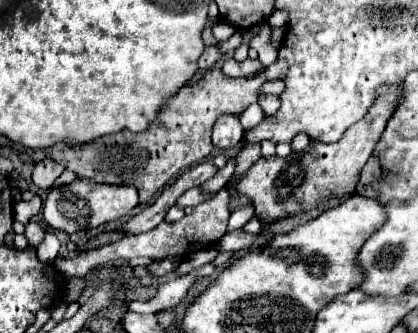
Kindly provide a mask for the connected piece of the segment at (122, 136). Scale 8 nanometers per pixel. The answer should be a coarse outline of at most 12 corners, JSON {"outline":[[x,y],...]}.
{"outline":[[211,68],[145,132],[121,130],[45,154],[75,180],[135,186],[147,204],[211,154],[221,114],[241,114],[253,78]]}

